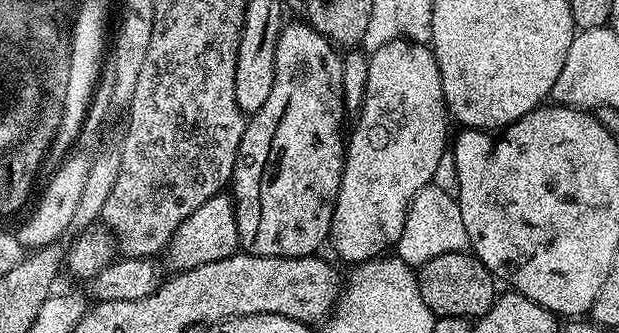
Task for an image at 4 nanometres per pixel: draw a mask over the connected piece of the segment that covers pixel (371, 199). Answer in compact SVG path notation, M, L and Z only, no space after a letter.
M394 40L381 50L370 53L369 56L369 82L365 82L365 98L361 110L357 113L355 130L350 131L349 141L345 146L345 159L343 162L343 177L339 193L335 199L335 209L333 210L333 222L331 223L331 235L329 237L330 247L335 247L335 252L343 260L348 260L348 265L354 266L364 264L366 260L373 260L376 256L384 255L388 250L394 249L398 245L401 230L405 224L407 211L417 193L436 179L435 171L439 168L439 163L443 160L443 151L448 151L449 136L447 140L447 120L449 124L449 113L447 103L443 97L443 79L439 73L439 67L435 61L435 54L426 44L416 44L414 40Z

